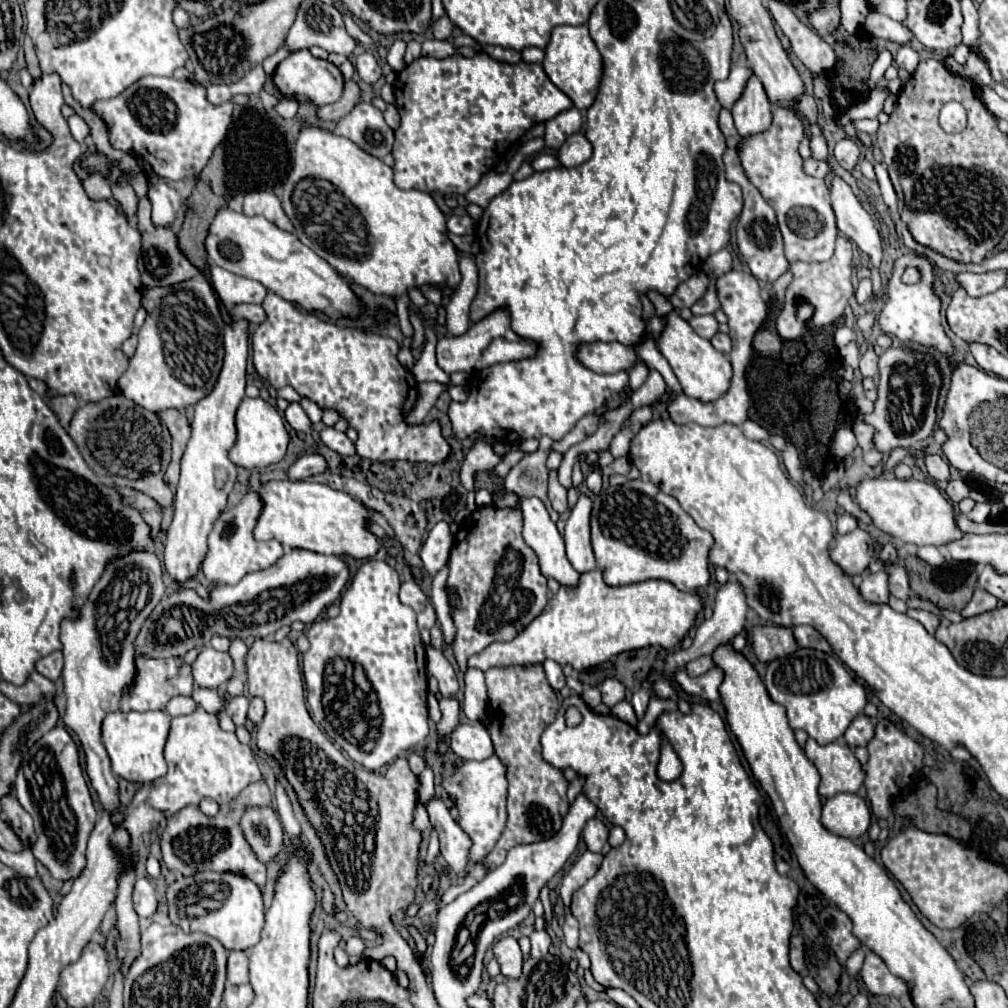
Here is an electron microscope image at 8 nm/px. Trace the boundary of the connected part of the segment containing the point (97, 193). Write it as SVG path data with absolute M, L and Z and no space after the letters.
M90 173L82 183L90 199L112 199L110 177L106 173Z

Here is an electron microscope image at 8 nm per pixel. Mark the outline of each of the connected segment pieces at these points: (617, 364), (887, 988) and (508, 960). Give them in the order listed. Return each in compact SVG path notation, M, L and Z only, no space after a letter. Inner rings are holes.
M580 343L578 345L578 361L592 369L594 373L616 373L616 371L628 371L634 365L636 353L632 347L626 347L622 343Z
M876 953L866 955L860 977L872 995L890 995L890 997L910 995L906 981L902 981L900 977L894 977L890 969L886 969L886 963Z
M504 937L494 945L494 957L502 967L502 975L508 979L518 979L522 975L522 951L514 937Z

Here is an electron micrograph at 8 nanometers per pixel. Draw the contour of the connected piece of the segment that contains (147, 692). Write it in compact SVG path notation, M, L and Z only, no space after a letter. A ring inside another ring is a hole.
M138 659L136 661L136 677L130 689L122 695L120 709L122 711L150 711L150 709L164 709L170 697L174 695L190 695L192 693L192 673L188 665L182 665L180 659L166 659L166 661L150 661Z

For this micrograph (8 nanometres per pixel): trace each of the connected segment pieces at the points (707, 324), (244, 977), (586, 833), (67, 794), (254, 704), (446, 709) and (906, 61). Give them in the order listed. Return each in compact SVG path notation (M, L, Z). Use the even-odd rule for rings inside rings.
M694 315L690 319L690 327L704 339L712 339L718 331L718 321L712 315Z
M232 951L228 955L226 981L232 985L248 983L248 955L244 951Z
M590 819L584 825L582 837L586 841L588 851L600 851L602 845L606 843L606 839L608 839L608 829L606 829L606 825L600 819Z
M54 727L30 747L14 783L14 797L34 819L34 857L58 881L78 877L82 865L86 865L86 837L90 837L90 829L94 829L98 815L80 767L78 745L64 727Z
M252 697L250 699L250 709L248 709L248 719L258 725L264 717L264 701L260 697Z
M442 697L440 699L440 711L442 711L442 721L438 723L438 733L440 737L446 733L452 733L456 723L458 723L458 699L456 697Z
M902 45L896 53L896 65L900 69L906 69L906 71L914 73L916 67L918 67L918 53L910 45Z

